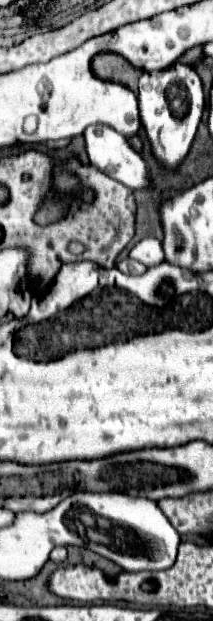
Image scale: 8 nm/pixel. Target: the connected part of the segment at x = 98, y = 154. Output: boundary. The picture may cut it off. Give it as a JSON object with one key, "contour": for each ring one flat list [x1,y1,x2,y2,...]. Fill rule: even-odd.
{"contour":[[100,124,88,126,84,132,84,140,90,164,94,164,100,172,132,190,148,186,146,162,128,144,126,136,110,126]]}

